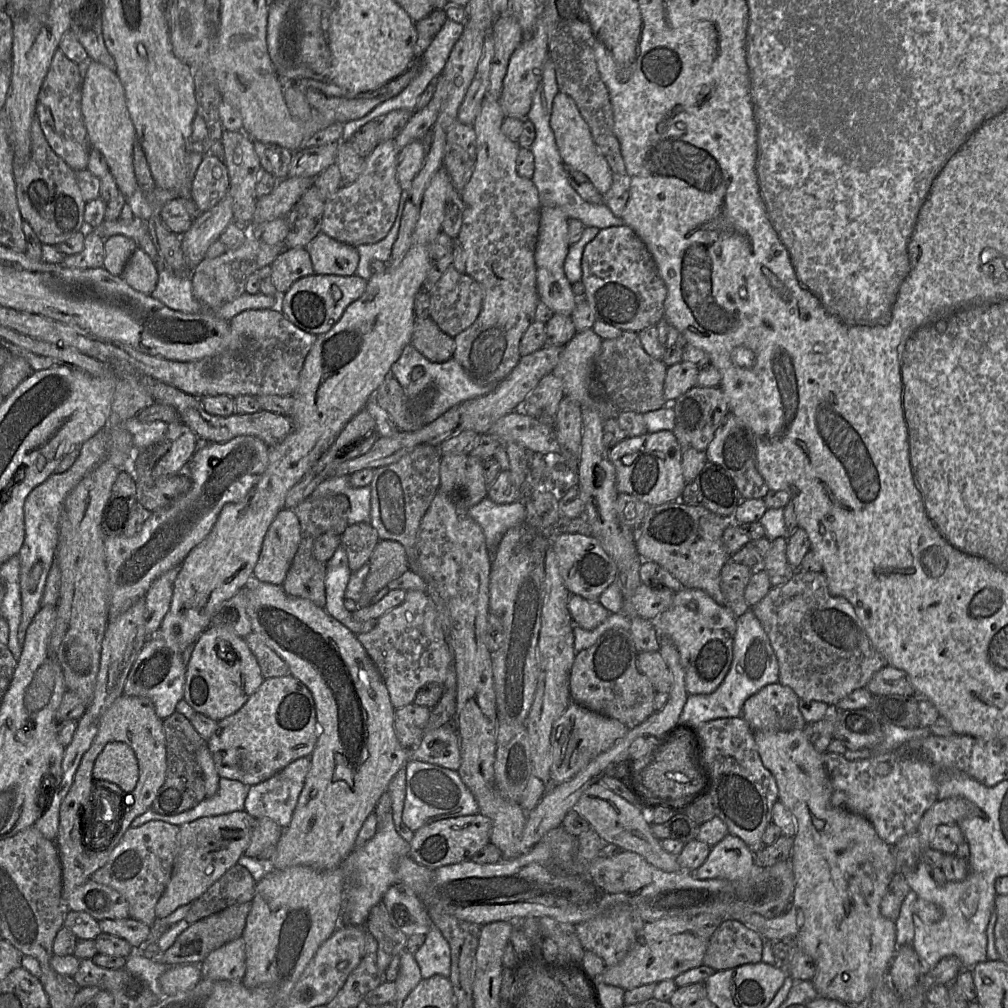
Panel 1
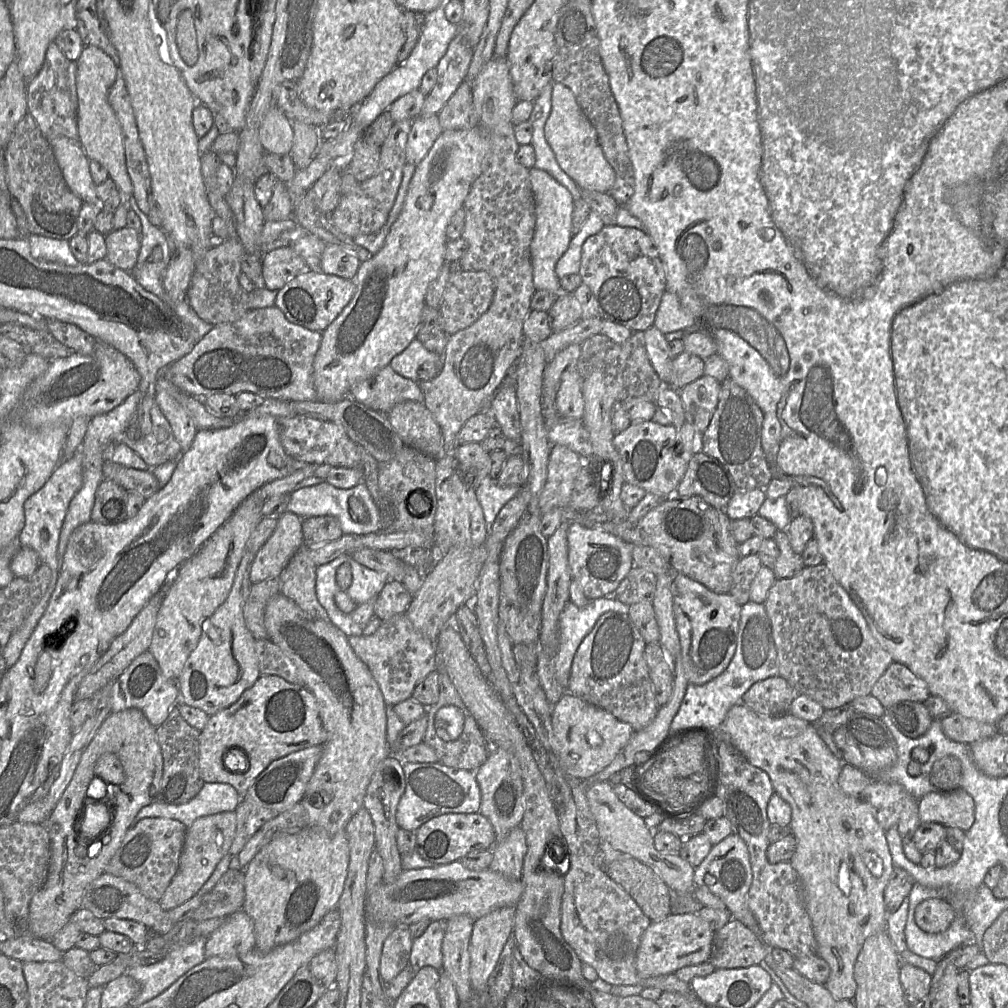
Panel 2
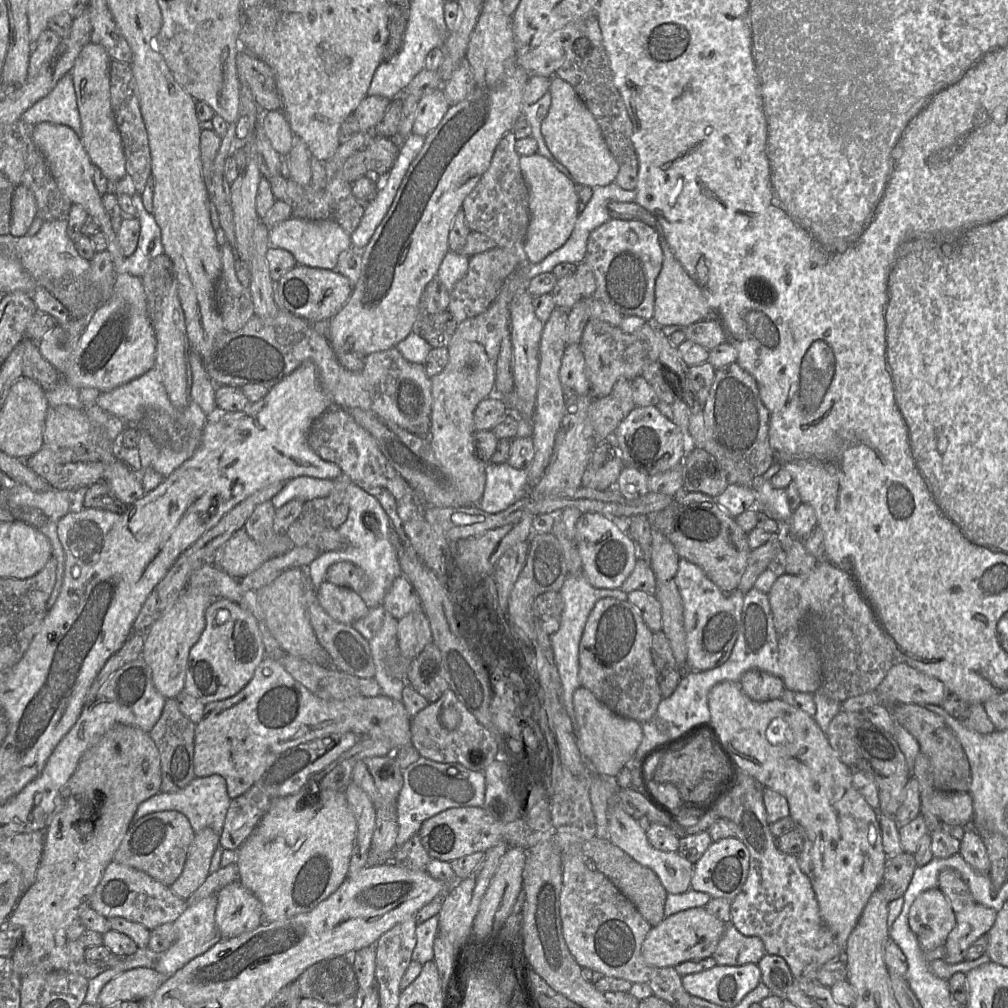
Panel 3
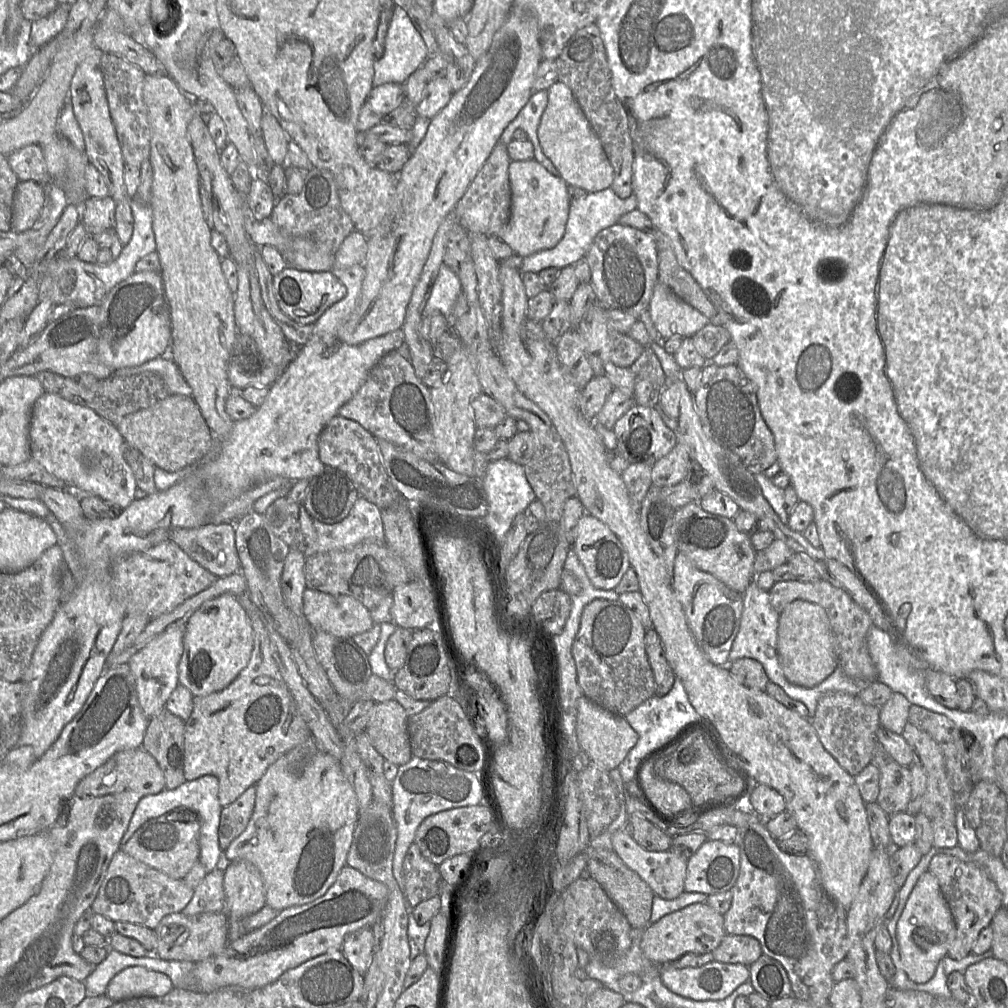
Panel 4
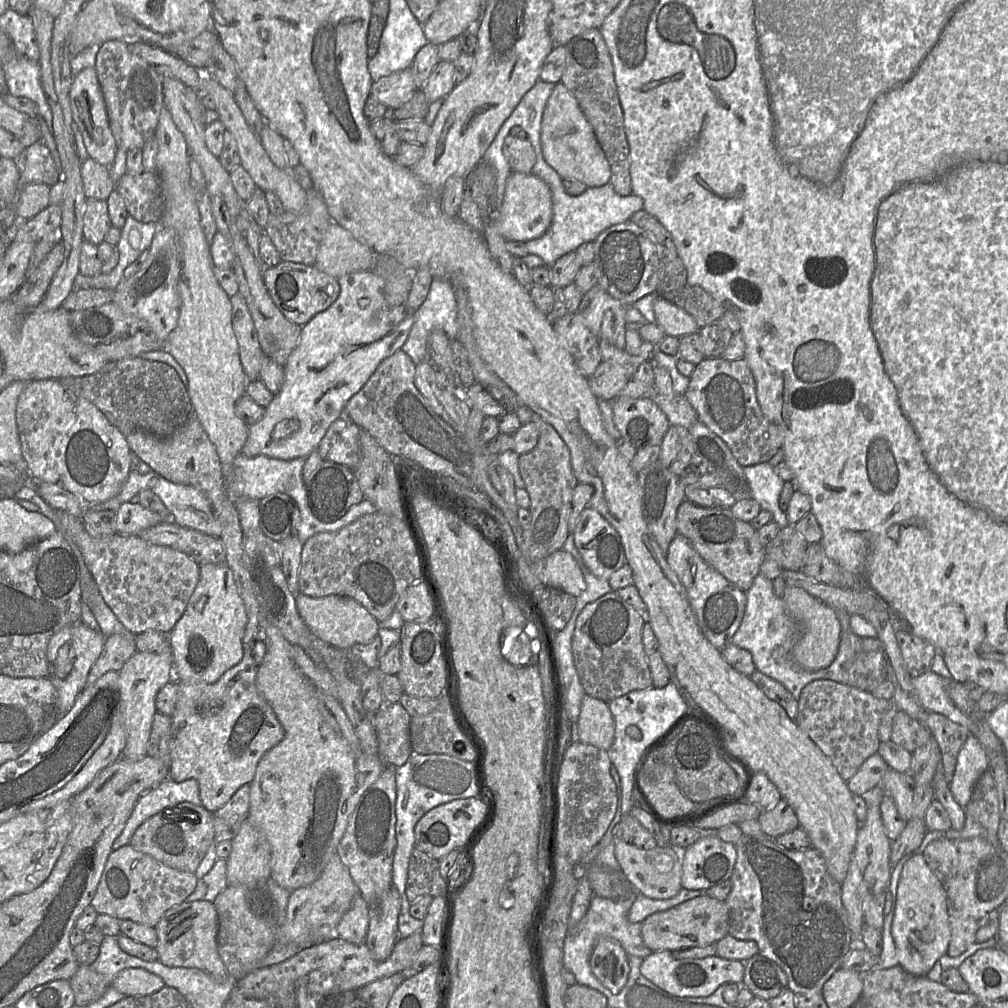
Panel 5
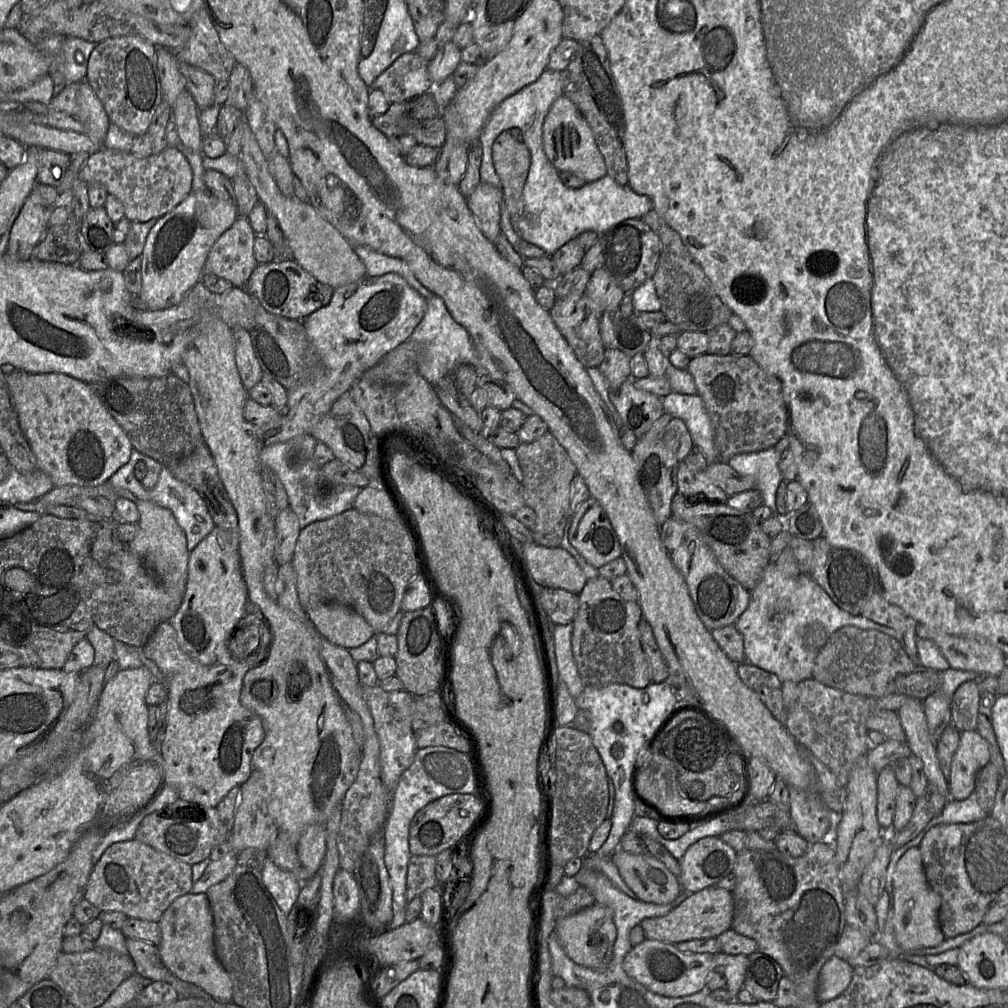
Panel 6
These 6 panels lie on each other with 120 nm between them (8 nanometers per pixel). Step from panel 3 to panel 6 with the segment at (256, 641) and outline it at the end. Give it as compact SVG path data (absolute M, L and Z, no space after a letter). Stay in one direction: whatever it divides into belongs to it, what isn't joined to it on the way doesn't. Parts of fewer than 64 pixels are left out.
M215 526L188 558L186 589L182 602L170 621L182 650L202 665L217 662L219 651L226 647L246 611L248 590L238 548L236 538Z

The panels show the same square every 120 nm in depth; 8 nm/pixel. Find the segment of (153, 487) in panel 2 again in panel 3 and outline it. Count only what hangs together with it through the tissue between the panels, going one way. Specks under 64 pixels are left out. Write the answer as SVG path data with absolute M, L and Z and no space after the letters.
M43 447L38 453L26 461L26 465L40 478L45 480L52 489L73 492L77 488L89 487L101 482L103 467L97 462L62 461L55 451Z

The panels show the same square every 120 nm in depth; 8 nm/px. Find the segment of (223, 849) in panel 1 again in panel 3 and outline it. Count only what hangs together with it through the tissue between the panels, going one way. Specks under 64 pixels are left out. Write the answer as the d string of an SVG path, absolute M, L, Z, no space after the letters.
M210 828L195 833L183 871L170 886L174 895L187 900L204 883L210 874L211 860L219 842L220 835Z

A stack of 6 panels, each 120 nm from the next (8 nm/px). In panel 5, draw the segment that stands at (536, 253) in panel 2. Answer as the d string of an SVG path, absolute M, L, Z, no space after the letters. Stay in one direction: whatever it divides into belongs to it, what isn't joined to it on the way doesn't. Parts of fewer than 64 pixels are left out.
M511 172L501 205L494 212L494 225L499 234L507 241L526 243L539 238L549 228L552 217L552 197L549 186L534 174Z

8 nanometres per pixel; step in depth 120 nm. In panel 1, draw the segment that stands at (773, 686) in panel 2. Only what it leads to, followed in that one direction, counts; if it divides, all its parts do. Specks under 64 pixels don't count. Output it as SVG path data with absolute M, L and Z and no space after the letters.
M780 682L768 684L745 701L741 717L753 731L804 730L807 723L799 709L799 699L790 687Z

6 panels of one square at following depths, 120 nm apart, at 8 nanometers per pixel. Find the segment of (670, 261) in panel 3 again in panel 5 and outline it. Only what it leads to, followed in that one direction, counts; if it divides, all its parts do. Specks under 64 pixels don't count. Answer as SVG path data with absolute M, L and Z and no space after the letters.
M657 296L653 308L656 323L666 335L680 339L686 335L698 332L699 327L695 319L682 308L664 298Z

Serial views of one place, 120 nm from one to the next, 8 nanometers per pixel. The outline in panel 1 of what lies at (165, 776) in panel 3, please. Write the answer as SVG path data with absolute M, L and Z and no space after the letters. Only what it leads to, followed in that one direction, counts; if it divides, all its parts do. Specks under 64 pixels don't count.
M177 711L163 720L163 729L166 739L166 780L153 801L152 809L158 814L173 816L194 808L206 798L204 776L196 758L205 740L191 722Z

